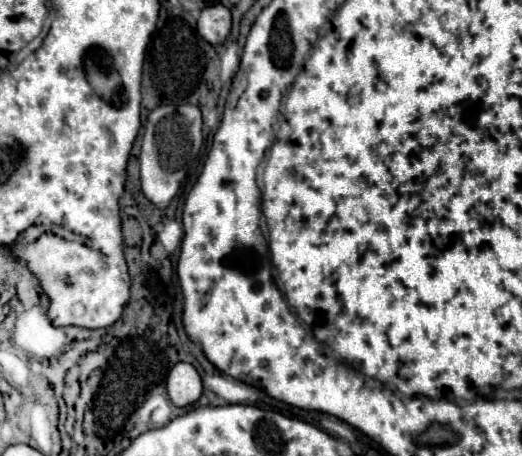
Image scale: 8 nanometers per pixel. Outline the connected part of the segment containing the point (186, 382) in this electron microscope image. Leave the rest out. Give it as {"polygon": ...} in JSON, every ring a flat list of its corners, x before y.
{"polygon":[[177,362,167,376,167,392,173,404,179,408,197,402,201,396,201,376,195,366]]}

